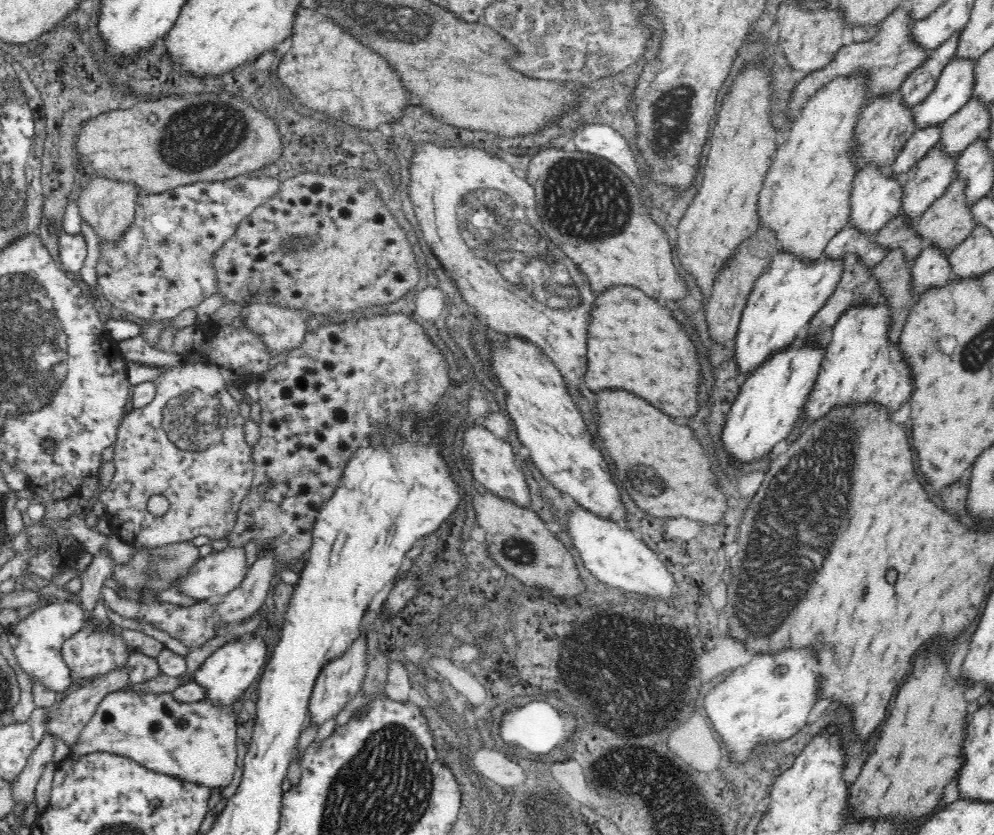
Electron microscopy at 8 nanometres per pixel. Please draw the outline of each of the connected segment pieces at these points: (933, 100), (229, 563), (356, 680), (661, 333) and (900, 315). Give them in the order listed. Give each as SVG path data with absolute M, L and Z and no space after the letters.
M954 58L938 76L936 90L916 106L916 128L940 126L974 98L978 58Z
M228 546L220 552L204 556L180 582L178 592L198 602L214 602L226 598L246 578L244 546Z
M358 634L358 638L344 650L344 656L338 656L336 660L330 660L324 668L320 668L314 688L312 688L312 698L310 698L310 720L318 728L324 724L328 718L336 718L348 702L356 698L356 694L362 690L362 682L366 676L366 634Z
M616 286L608 294L596 298L596 310L592 310L592 326L588 328L588 374L586 384L592 390L622 388L652 402L658 410L670 416L694 416L698 412L698 384L702 378L702 366L698 360L698 348L682 326L672 318L670 310L656 304L642 290L632 286Z
M892 248L874 268L874 276L884 284L882 296L890 298L892 302L892 310L894 310L894 328L890 332L892 340L900 340L904 326L908 322L908 316L918 302L912 268L914 266L906 258L902 248Z

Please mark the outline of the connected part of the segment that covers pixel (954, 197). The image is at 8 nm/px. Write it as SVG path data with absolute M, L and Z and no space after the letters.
M956 176L954 182L950 184L950 188L932 202L932 206L928 206L928 210L924 210L924 214L916 220L916 228L918 232L924 236L926 242L934 242L938 244L940 248L952 252L954 248L958 248L958 244L968 236L972 234L972 230L976 228L978 220L976 216L972 214L972 204L968 202L968 196L966 196L966 188L968 188L968 180L966 176Z

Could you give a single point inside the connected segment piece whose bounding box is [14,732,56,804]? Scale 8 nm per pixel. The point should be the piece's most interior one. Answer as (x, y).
(24, 788)

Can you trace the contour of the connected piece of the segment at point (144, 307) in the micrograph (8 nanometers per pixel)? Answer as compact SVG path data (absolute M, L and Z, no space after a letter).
M236 176L224 182L196 182L188 186L178 186L162 194L138 194L136 210L132 222L122 230L116 240L100 240L100 260L96 264L98 274L98 294L124 312L130 312L144 320L176 318L188 308L198 308L206 298L220 292L220 280L216 268L216 254L224 250L226 242L234 238L240 222L248 218L254 210L270 202L280 192L280 180L270 176L250 178Z

